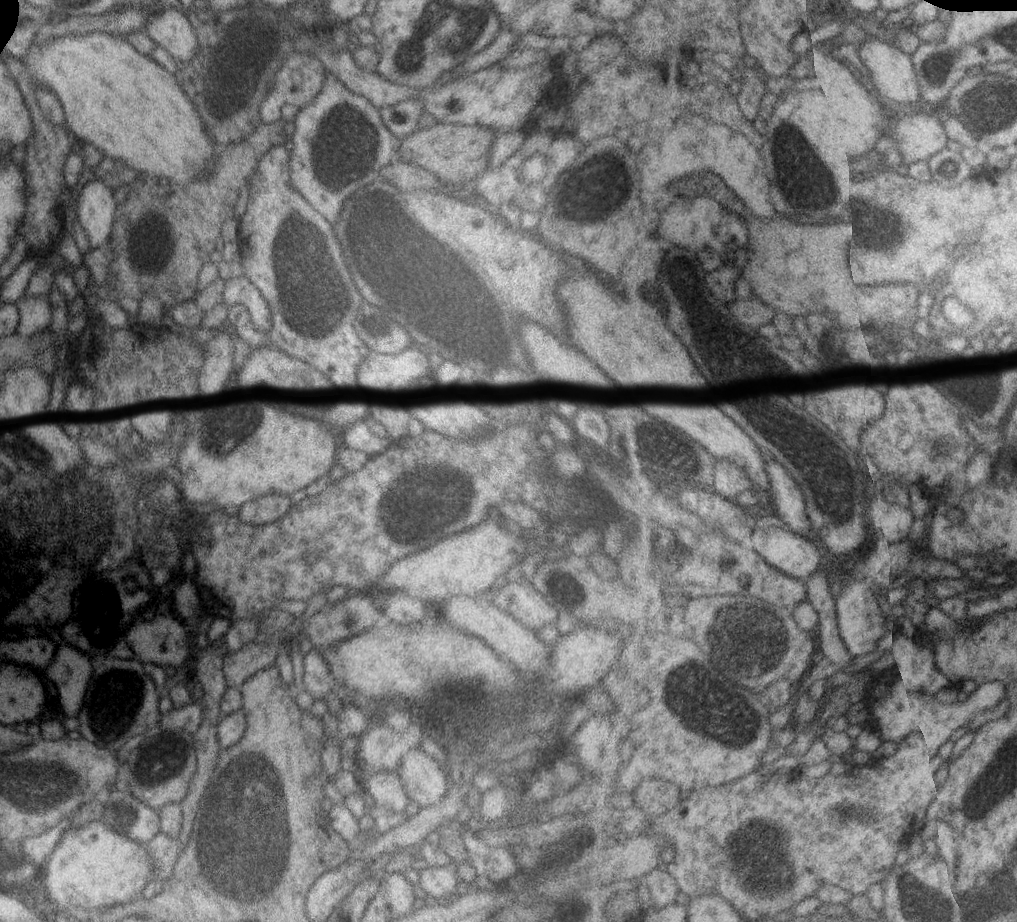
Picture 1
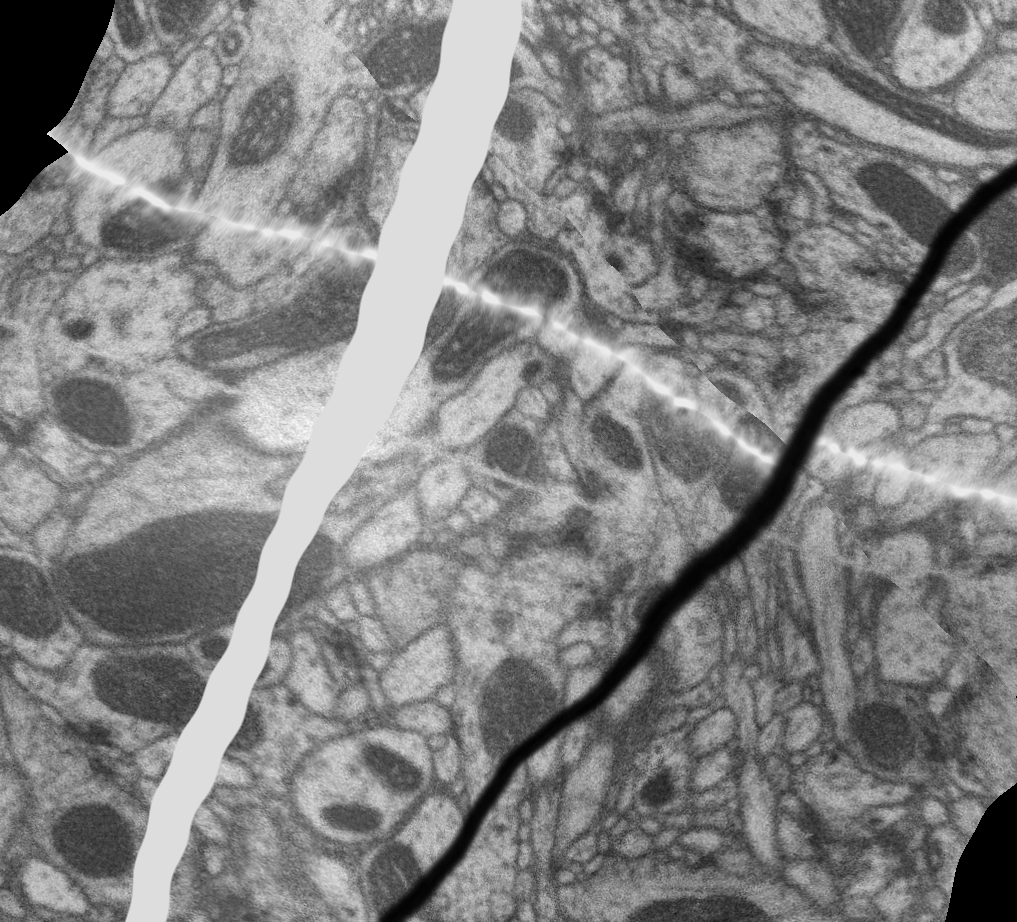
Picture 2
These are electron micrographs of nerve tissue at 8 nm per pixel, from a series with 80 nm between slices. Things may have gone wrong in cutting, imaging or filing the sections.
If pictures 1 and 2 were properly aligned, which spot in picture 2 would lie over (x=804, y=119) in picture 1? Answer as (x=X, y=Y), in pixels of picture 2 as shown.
(x=116, y=196)

